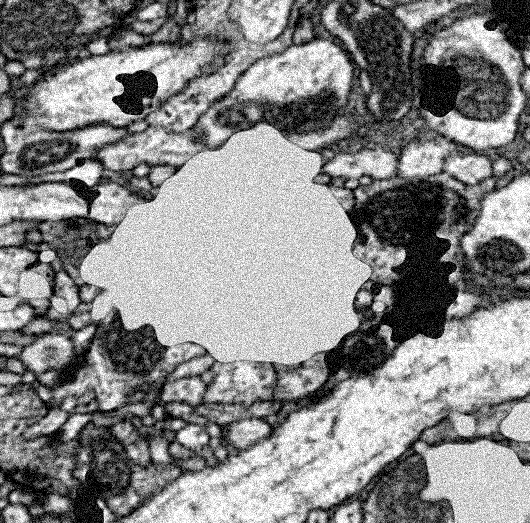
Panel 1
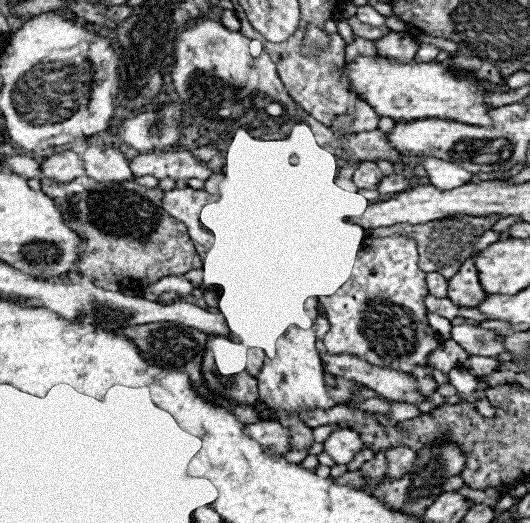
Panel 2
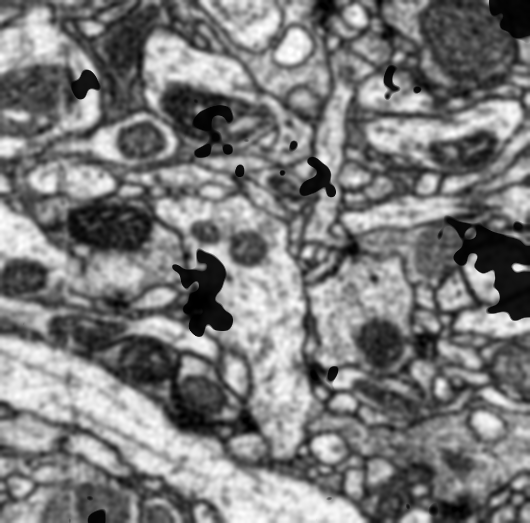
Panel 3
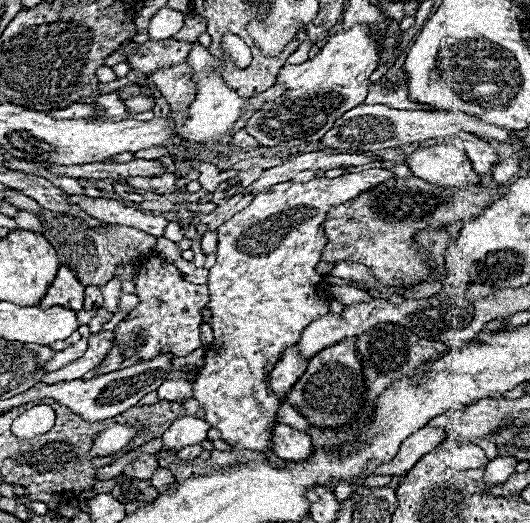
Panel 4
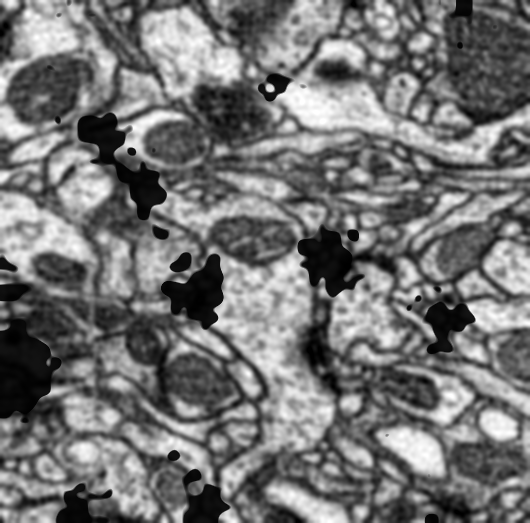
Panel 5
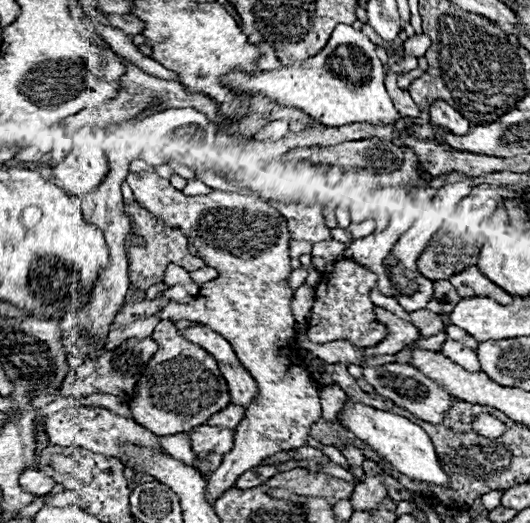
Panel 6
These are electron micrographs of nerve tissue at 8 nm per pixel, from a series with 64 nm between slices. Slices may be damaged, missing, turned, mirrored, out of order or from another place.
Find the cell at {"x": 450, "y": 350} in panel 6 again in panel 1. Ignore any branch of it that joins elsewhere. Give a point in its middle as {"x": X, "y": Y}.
{"x": 52, "y": 351}

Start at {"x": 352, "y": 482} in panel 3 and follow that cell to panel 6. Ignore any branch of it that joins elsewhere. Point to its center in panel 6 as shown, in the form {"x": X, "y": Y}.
{"x": 343, "y": 511}

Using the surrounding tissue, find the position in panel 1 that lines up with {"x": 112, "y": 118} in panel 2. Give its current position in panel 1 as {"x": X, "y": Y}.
{"x": 415, "y": 118}

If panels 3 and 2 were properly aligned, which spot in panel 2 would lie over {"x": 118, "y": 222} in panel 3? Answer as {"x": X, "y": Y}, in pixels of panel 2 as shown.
{"x": 130, "y": 210}

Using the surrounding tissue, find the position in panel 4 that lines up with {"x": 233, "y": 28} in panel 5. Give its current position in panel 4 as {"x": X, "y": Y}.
{"x": 300, "y": 48}

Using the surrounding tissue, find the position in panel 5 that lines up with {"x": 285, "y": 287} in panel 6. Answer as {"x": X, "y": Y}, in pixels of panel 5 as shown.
{"x": 301, "y": 294}

